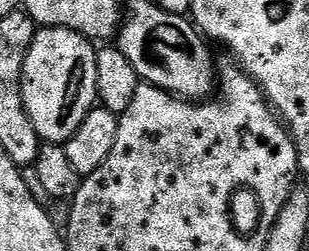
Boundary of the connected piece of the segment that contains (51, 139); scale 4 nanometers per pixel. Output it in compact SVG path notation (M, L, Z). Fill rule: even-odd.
M38 28L23 63L21 98L42 142L64 145L98 104L94 42L70 29Z

